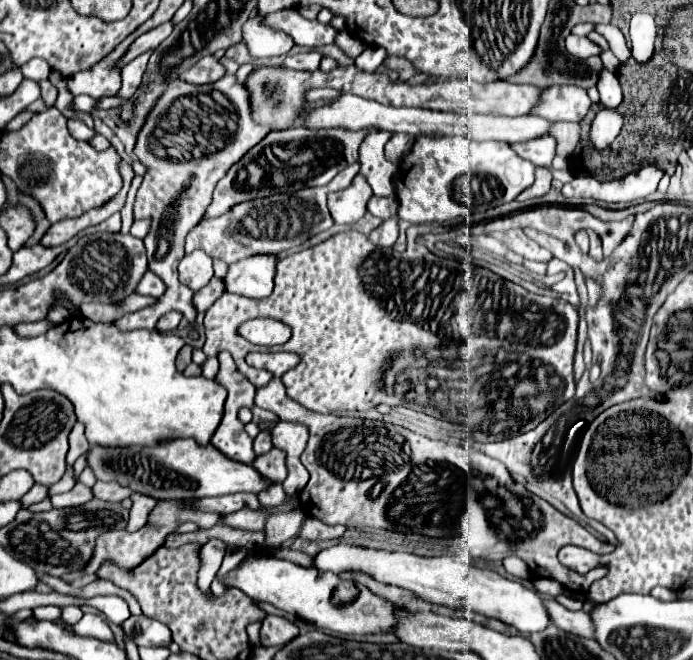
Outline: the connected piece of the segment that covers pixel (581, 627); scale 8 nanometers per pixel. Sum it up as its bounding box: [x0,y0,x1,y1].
[545,599,595,639]

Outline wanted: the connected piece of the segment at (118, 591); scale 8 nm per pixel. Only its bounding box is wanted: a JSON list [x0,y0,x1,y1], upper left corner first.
[83,579,141,615]

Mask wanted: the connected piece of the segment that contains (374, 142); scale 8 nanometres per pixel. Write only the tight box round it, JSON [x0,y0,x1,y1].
[359,131,397,195]

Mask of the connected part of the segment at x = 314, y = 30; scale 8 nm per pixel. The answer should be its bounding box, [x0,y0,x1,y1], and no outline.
[263,9,337,47]

